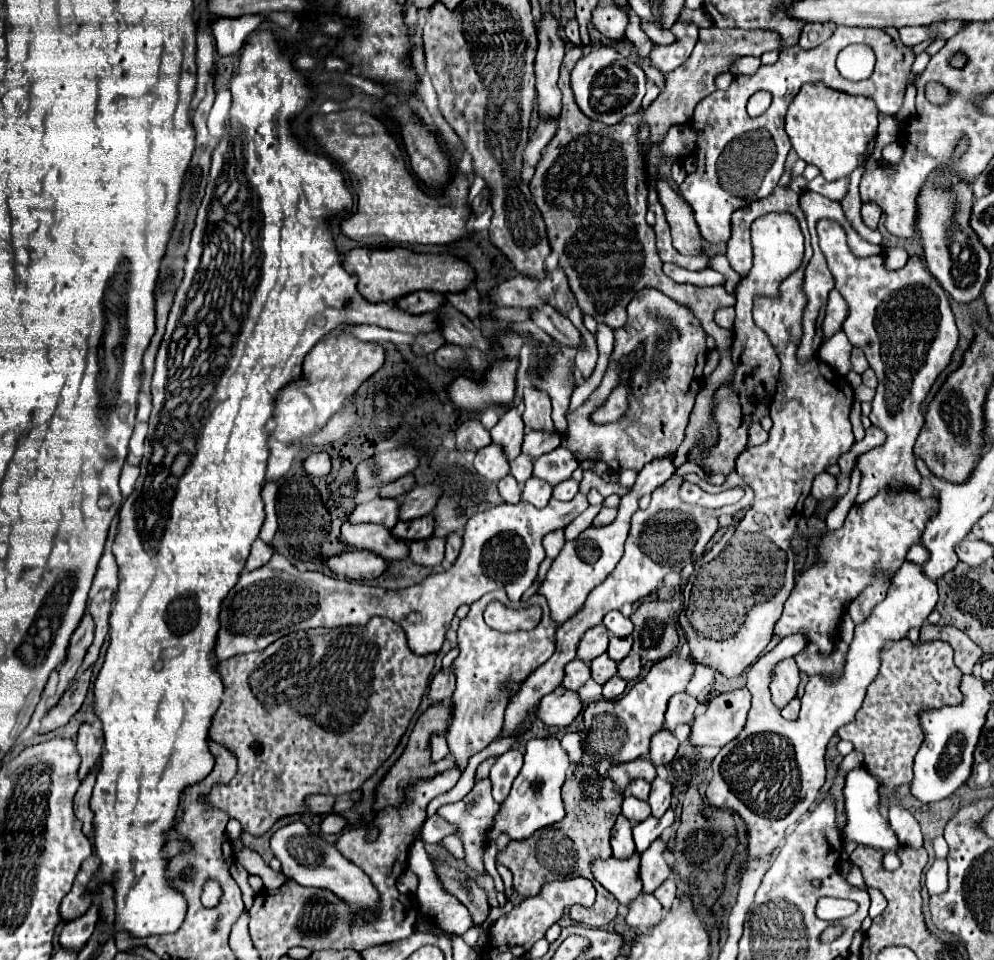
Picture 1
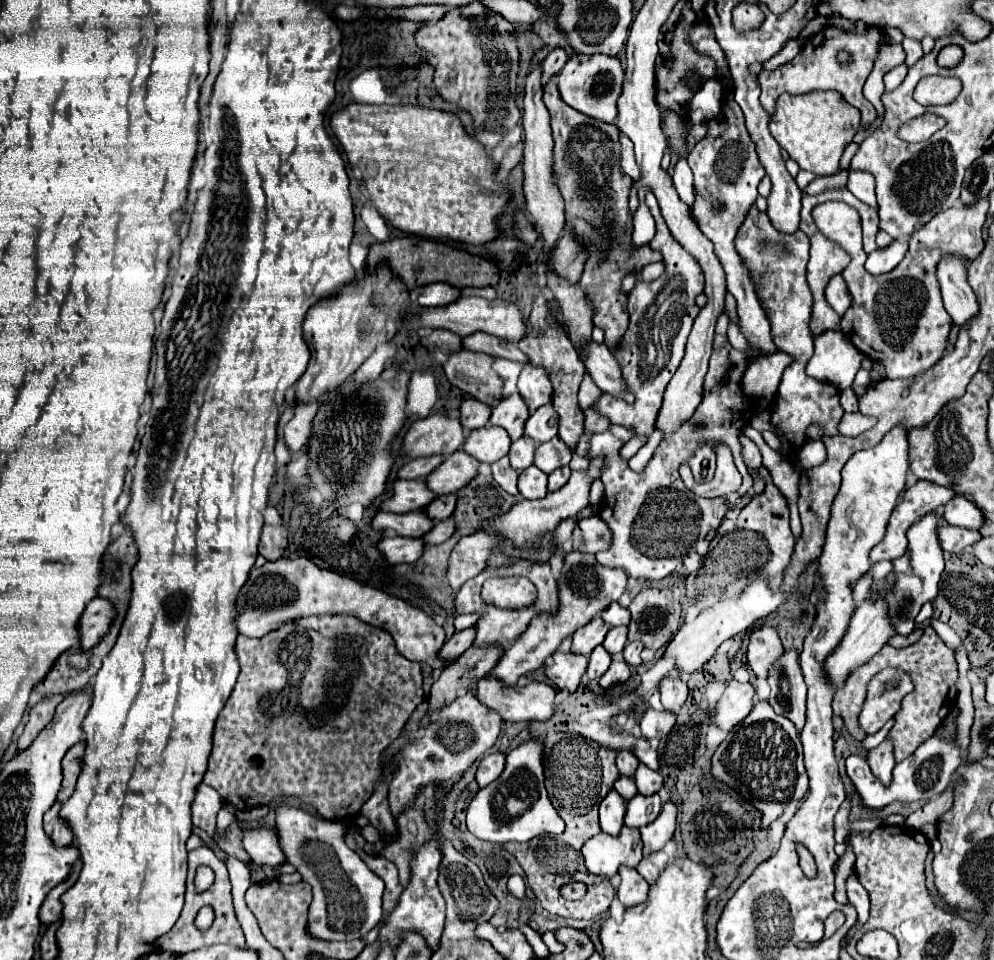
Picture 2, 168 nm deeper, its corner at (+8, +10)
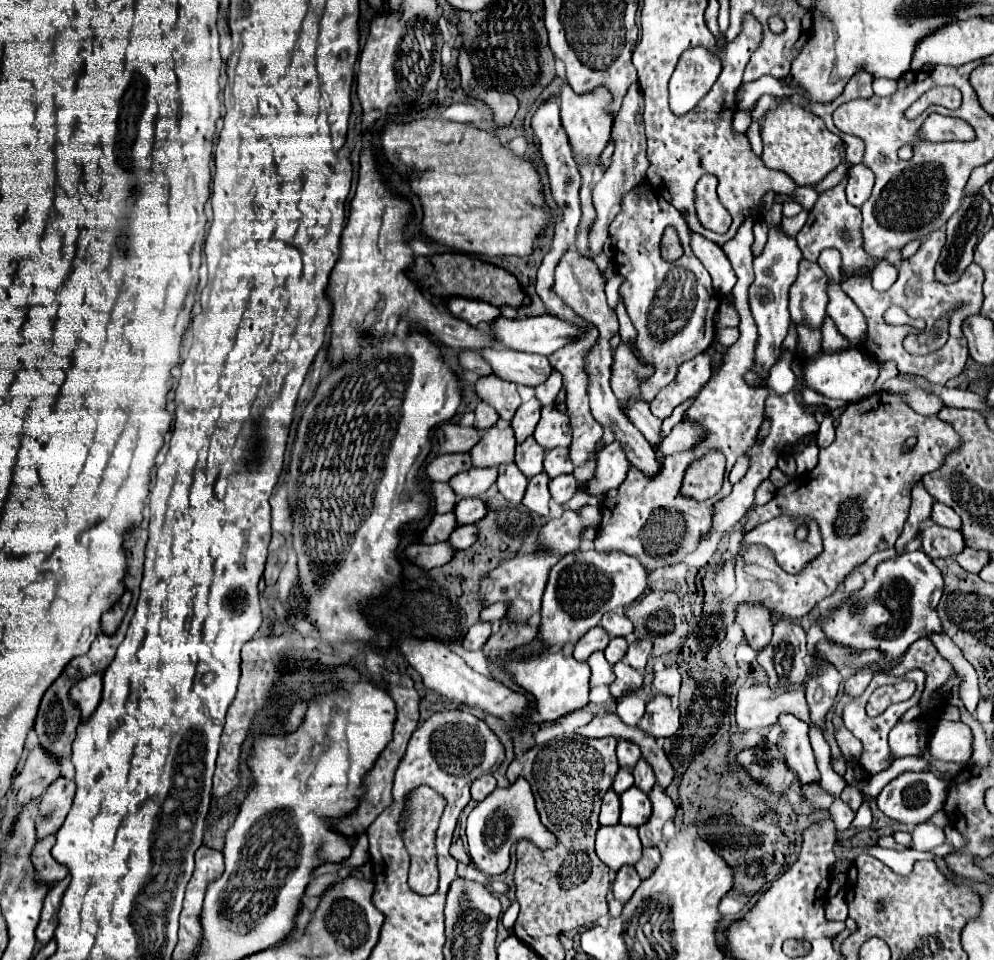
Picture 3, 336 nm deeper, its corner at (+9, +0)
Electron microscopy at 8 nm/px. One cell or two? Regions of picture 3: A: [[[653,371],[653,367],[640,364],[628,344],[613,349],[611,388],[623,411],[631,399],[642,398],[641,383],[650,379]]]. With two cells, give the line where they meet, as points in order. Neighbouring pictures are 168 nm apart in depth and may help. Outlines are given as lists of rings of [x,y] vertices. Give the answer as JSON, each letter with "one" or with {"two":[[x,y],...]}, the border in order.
{"A":"one"}

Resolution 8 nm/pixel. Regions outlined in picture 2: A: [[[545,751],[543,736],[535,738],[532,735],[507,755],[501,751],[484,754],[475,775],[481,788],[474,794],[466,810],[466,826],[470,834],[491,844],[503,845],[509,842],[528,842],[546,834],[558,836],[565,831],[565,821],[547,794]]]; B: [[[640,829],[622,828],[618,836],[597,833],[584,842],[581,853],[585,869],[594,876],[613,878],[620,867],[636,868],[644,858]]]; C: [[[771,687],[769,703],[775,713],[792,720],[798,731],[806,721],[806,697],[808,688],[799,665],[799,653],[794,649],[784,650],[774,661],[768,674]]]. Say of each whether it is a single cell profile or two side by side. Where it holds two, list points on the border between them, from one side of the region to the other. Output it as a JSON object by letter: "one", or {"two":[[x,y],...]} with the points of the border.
{"A":{"two":[[506,755],[501,773],[494,780],[481,787]]},"B":"one","C":"one"}

